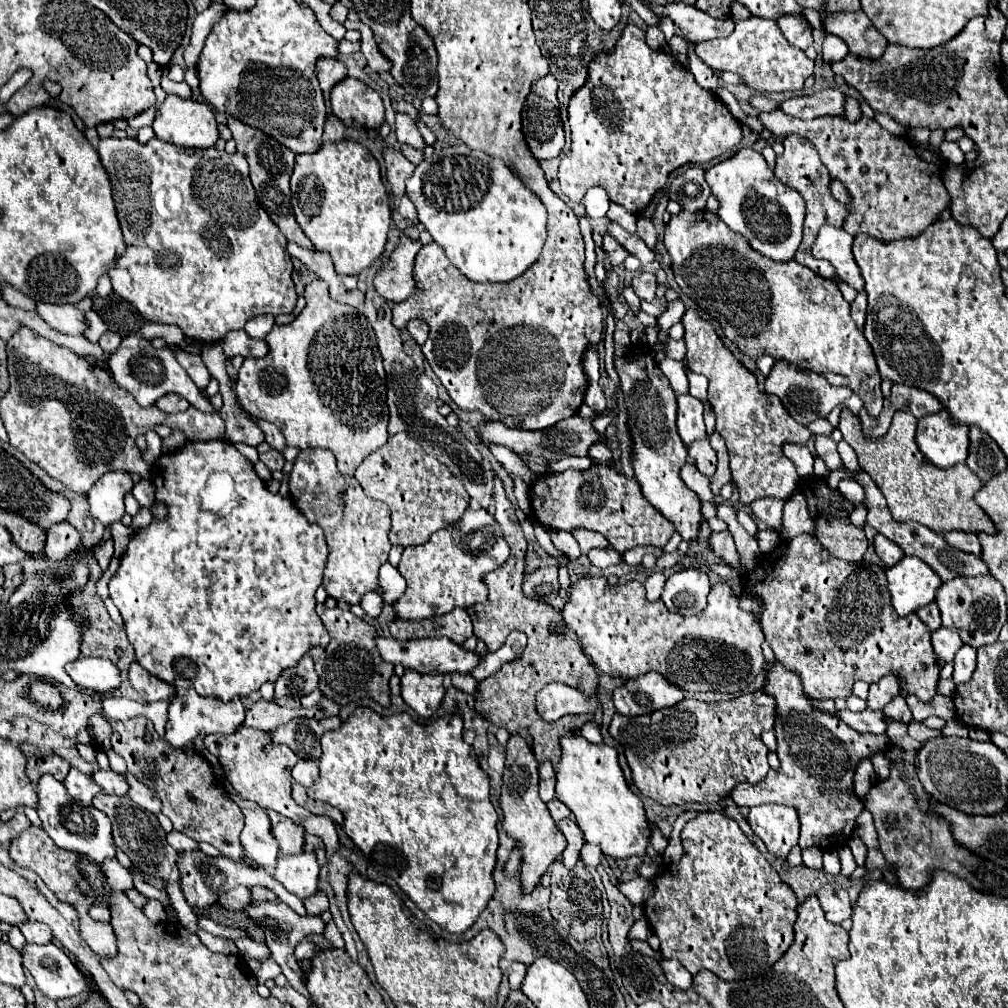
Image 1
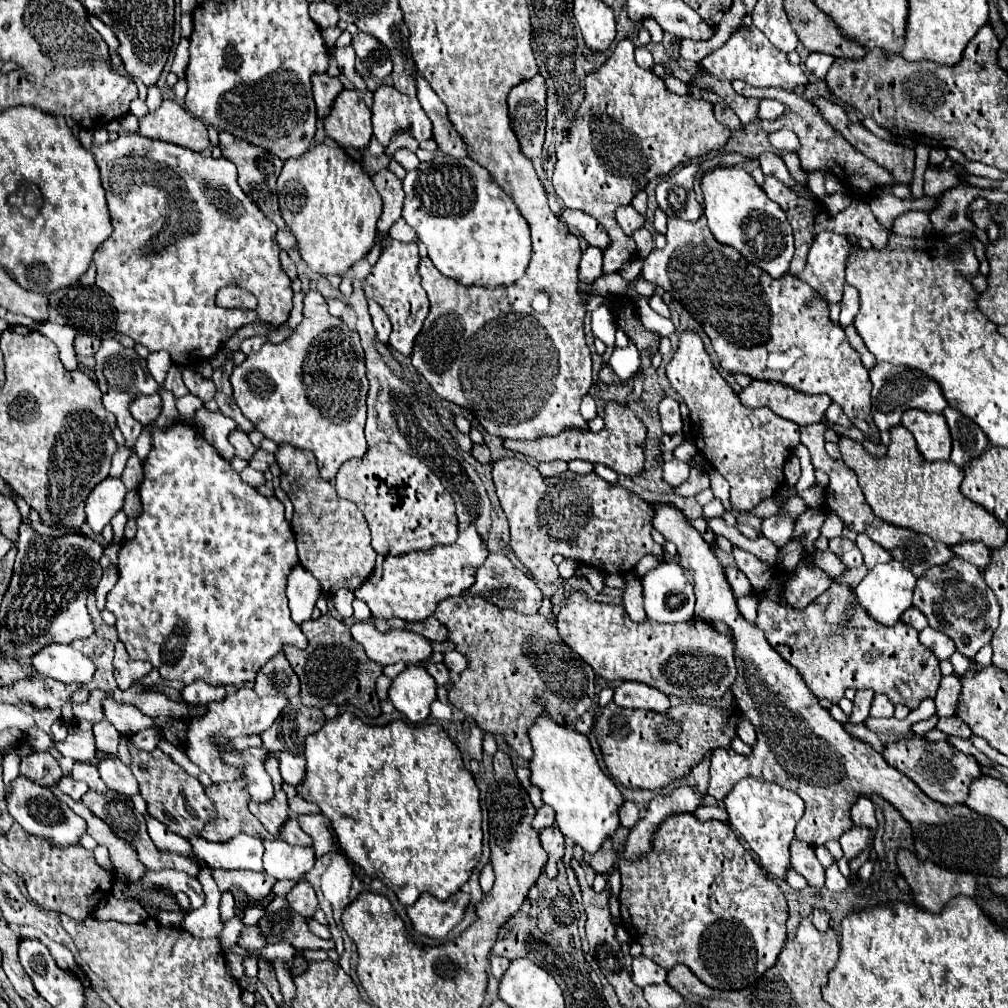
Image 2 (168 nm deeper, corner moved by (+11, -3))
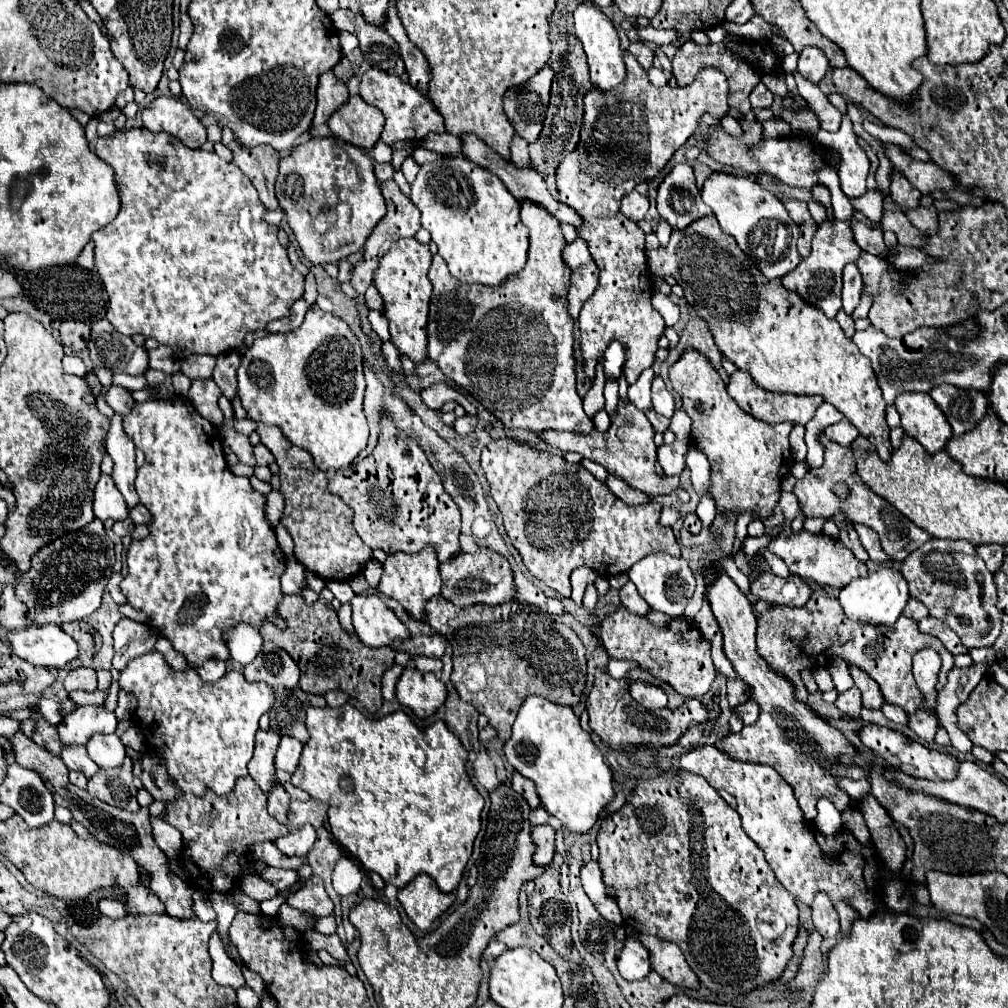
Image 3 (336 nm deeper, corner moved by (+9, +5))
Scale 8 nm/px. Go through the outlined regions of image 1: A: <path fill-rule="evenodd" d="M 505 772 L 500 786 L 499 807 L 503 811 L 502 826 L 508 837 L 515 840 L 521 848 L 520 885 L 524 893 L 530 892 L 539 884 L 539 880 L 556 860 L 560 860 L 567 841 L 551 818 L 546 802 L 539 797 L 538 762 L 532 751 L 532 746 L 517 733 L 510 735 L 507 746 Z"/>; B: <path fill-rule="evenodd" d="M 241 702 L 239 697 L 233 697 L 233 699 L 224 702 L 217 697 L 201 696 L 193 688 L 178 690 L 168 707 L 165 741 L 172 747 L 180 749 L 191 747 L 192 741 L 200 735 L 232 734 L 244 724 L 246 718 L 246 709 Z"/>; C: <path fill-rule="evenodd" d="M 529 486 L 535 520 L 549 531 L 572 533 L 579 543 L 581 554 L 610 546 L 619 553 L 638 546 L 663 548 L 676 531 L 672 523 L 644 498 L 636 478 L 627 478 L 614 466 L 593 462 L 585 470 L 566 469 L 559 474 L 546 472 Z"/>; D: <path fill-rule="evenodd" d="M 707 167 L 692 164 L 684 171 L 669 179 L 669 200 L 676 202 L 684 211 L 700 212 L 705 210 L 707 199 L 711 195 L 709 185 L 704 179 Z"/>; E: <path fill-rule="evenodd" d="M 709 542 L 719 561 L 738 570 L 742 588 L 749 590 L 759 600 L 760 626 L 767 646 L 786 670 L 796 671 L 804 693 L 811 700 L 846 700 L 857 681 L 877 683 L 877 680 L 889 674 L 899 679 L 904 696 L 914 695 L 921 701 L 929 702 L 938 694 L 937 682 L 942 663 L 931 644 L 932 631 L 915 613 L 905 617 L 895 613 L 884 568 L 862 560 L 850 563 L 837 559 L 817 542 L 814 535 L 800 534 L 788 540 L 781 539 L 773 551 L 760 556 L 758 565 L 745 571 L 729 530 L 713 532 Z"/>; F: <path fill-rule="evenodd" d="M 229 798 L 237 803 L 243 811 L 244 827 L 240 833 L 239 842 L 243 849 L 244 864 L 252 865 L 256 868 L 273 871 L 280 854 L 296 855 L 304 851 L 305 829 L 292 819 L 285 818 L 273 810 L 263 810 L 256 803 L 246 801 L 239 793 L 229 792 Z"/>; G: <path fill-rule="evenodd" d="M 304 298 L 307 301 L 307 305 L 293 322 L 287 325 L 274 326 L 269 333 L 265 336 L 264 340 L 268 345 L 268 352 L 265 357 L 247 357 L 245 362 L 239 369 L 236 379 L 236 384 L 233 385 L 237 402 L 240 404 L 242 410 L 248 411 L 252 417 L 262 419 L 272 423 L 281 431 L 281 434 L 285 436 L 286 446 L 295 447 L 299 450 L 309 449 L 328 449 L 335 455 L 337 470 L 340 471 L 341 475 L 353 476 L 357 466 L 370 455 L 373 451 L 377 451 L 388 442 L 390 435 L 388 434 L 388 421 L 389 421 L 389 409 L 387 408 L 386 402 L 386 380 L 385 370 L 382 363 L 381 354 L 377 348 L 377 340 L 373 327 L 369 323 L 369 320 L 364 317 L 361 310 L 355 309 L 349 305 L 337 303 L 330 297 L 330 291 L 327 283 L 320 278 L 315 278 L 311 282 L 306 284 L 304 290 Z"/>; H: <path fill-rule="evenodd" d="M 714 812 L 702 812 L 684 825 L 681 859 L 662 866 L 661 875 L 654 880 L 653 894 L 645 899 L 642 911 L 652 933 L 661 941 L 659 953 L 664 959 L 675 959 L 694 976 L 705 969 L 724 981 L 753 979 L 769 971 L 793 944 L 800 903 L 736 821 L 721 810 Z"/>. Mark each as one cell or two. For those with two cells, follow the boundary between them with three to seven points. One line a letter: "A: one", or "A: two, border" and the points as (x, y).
A: one
B: one
C: two, border (571, 532), (577, 528), (587, 528), (599, 532), (610, 545)
D: one
E: one
F: two, border (266, 810), (271, 832), (277, 842), (280, 853)
G: one
H: one

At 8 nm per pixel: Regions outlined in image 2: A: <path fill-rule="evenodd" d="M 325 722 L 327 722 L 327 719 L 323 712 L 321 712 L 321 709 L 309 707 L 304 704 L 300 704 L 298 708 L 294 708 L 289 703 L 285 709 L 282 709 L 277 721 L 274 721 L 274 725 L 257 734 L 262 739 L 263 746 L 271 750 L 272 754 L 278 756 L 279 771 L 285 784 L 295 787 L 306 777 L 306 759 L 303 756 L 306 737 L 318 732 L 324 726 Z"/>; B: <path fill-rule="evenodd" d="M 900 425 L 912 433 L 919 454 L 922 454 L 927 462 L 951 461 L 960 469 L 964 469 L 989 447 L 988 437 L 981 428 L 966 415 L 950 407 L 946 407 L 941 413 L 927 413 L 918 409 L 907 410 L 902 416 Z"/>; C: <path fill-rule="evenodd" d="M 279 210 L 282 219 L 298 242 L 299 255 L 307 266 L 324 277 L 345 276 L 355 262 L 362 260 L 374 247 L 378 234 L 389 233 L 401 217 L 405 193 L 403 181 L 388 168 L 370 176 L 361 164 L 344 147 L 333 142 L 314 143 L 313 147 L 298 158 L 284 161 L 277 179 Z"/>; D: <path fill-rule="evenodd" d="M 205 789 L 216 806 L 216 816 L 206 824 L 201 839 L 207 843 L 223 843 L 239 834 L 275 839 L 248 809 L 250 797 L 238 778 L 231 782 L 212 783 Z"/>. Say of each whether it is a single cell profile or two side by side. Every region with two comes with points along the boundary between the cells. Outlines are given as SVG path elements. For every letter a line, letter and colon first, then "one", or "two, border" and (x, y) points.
A: two, border (276, 754), (281, 751), (288, 751), (302, 755)
B: two, border (940, 413), (943, 415), (951, 438), (950, 460)
C: two, border (371, 176), (382, 201), (382, 209), (376, 222), (378, 233)
D: one

